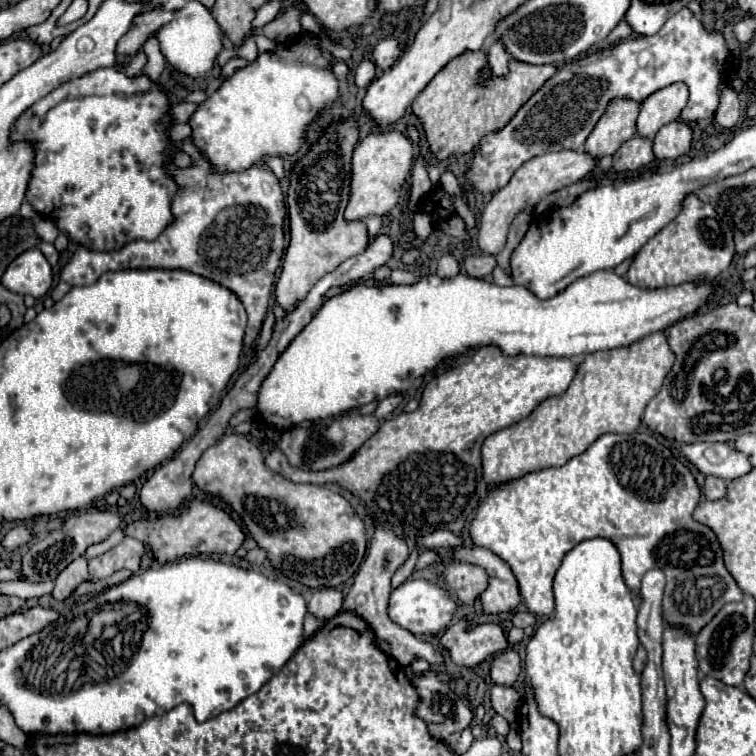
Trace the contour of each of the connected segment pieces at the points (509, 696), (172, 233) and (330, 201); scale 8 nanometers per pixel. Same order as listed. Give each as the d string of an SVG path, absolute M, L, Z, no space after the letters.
M493 684L491 688L491 698L493 698L493 710L497 714L501 714L507 722L515 720L515 712L521 704L521 696L515 688L505 688L505 686L497 686Z
M183 140L183 152L191 156L189 168L175 168L167 164L169 176L177 184L171 202L175 220L159 234L159 238L145 242L133 240L119 250L95 252L79 246L61 272L59 284L53 288L51 298L61 300L73 286L93 284L103 272L119 268L179 268L199 276L211 278L217 284L233 290L249 316L245 344L257 340L269 298L273 292L275 272L285 252L285 198L277 176L265 166L253 166L245 172L217 174L217 170L203 158L195 144Z
M355 120L331 124L319 142L295 164L291 172L287 192L291 242L275 286L275 304L285 312L295 308L295 304L307 296L317 280L321 280L327 272L333 272L339 264L343 264L343 260L363 252L369 244L365 222L345 222L343 218L343 210L349 200L351 156L357 138L359 132Z

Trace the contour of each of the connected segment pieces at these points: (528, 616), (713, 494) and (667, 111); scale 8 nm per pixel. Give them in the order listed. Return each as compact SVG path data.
M519 610L513 614L513 626L519 626L519 628L527 628L527 626L535 626L537 624L537 618L535 614L527 612L527 610Z
M707 476L705 486L703 486L703 496L707 500L721 500L727 494L727 484L721 478Z
M671 84L655 94L651 94L645 102L641 102L641 112L637 118L637 134L653 140L661 126L679 118L689 98L685 84Z

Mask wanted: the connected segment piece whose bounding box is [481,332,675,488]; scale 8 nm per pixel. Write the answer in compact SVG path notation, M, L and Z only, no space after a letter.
M663 332L623 348L589 354L565 394L545 400L525 420L485 438L481 456L487 488L507 484L527 472L563 466L571 456L583 454L603 432L635 432L645 406L659 392L673 362L675 354Z

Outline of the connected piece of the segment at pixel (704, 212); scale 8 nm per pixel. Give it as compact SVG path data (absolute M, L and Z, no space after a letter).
M687 196L681 214L675 218L675 224L667 224L637 252L627 272L627 280L639 288L665 288L685 282L715 282L715 278L719 278L721 272L731 264L733 254L733 232L719 218L715 208L707 202L701 202L697 196Z

